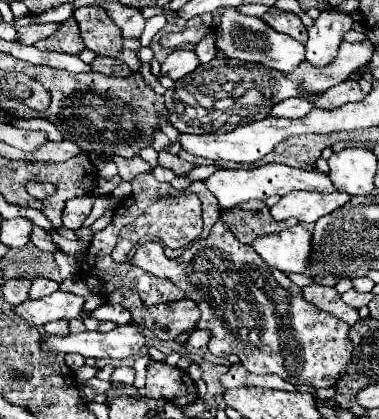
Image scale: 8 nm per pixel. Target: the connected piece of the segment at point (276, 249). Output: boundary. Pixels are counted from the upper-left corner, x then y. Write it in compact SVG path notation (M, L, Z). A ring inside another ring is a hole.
M302 224L282 230L280 234L260 236L252 242L252 248L280 272L306 272L312 252L312 232Z

